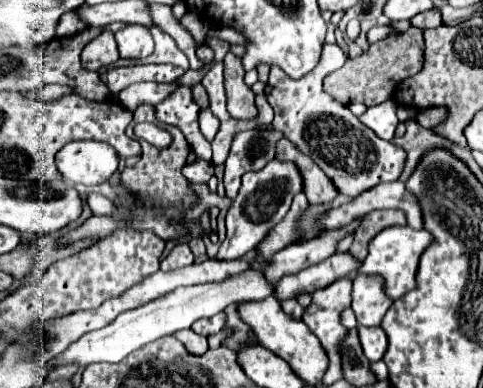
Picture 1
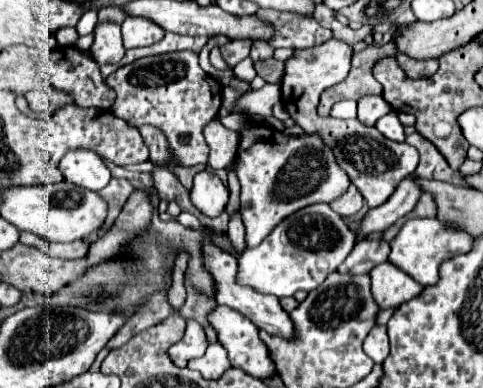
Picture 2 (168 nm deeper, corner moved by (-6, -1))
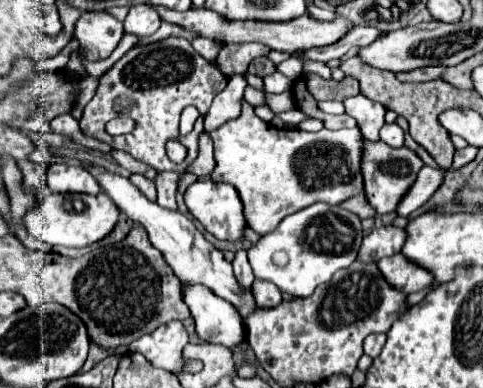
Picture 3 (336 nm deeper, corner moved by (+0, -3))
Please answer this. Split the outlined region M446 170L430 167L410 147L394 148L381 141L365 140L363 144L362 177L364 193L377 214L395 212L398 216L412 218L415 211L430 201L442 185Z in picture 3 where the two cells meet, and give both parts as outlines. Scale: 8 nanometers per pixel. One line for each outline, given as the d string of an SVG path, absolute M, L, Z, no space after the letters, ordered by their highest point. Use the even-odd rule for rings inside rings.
M365 140L363 144L362 177L364 193L368 202L377 210L377 214L397 213L402 197L414 184L424 161L410 147L394 148L381 141Z
M424 165L415 182L398 204L397 215L412 218L415 211L430 201L432 195L442 185L446 170Z

